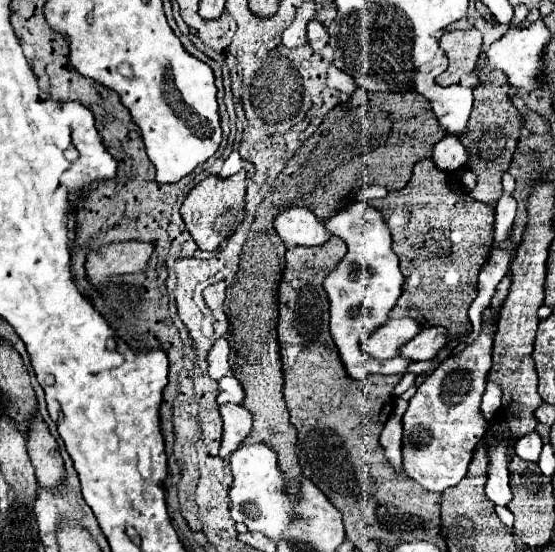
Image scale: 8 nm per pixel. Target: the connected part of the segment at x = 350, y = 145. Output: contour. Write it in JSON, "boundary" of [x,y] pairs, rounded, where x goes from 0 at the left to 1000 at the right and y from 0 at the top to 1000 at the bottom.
{"boundary":[[[643,161],[640,172],[625,183],[607,190],[593,201],[593,208],[582,216],[575,234],[535,270],[535,277],[521,288],[514,306],[495,324],[488,346],[474,357],[474,364],[463,371],[459,397],[452,404],[445,437],[438,444],[438,455],[431,462],[431,491],[420,502],[420,513],[409,524],[405,538],[405,567],[413,574],[413,658],[420,668],[420,679],[431,687],[431,694],[441,705],[441,726],[438,737],[456,748],[456,781],[445,788],[441,803],[463,803],[477,799],[485,810],[492,810],[503,824],[506,853],[517,857],[517,886],[521,893],[535,897],[535,864],[542,861],[542,846],[532,821],[532,799],[535,799],[535,777],[521,763],[521,741],[510,723],[510,665],[503,650],[503,618],[499,618],[499,574],[503,574],[503,509],[510,505],[514,487],[514,440],[499,426],[492,411],[492,397],[510,386],[521,375],[553,375],[557,382],[571,386],[575,393],[600,393],[614,375],[632,371],[643,364],[654,339],[661,339],[668,328],[697,328],[697,339],[723,342],[733,324],[741,321],[741,306],[751,292],[777,281],[780,263],[798,252],[802,241],[795,241],[795,230],[787,226],[784,205],[773,190],[773,183],[755,168],[665,168],[658,161]]]}

